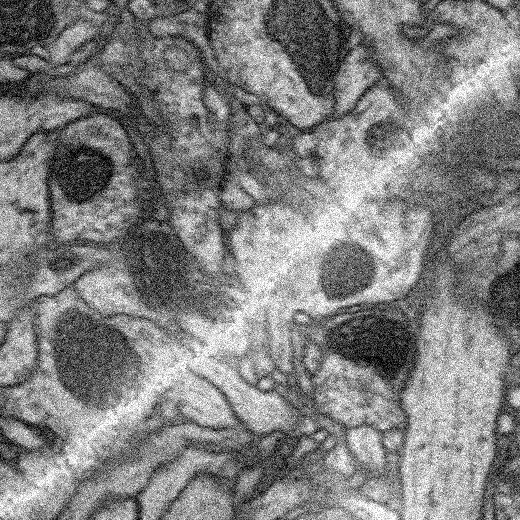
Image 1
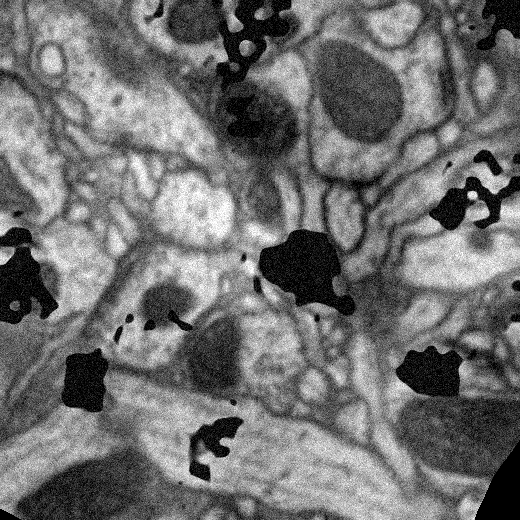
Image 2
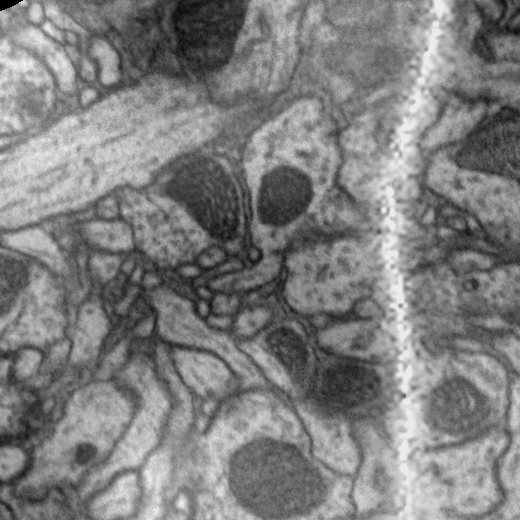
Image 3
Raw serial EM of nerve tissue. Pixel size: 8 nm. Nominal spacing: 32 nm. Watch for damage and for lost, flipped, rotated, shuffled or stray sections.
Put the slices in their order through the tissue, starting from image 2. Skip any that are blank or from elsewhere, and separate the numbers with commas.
2, 1, 3

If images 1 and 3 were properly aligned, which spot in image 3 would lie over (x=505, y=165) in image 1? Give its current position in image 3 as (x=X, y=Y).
(x=333, y=11)

